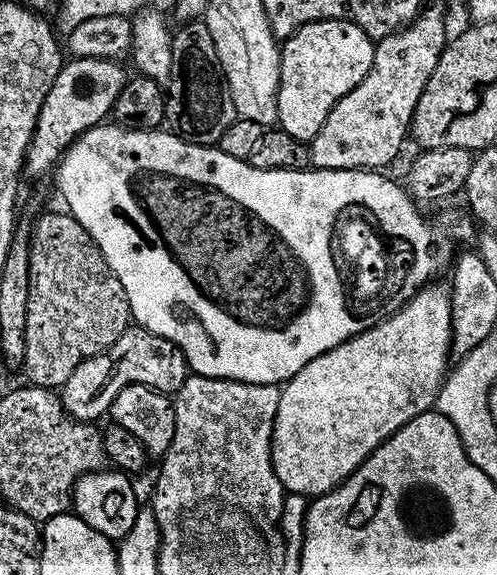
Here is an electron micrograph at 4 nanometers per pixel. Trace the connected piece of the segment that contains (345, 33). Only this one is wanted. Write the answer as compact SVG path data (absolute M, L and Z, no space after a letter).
M350 21L311 22L287 42L290 43L285 44L280 61L282 76L276 97L276 122L288 137L310 144L340 100L364 83L373 67L376 42Z

